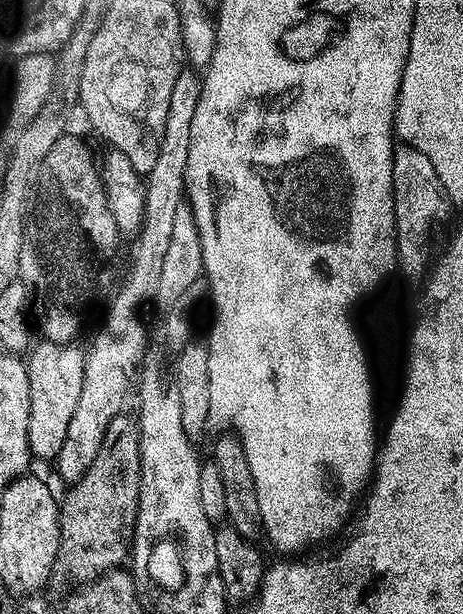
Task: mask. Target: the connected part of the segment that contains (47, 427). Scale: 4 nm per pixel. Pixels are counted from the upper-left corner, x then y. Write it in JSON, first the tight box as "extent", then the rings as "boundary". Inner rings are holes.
{"extent":[27,340,84,461],"boundary":[[[53,340],[37,343],[27,353],[28,382],[30,384],[30,418],[28,419],[28,451],[40,460],[55,461],[62,450],[62,442],[66,438],[66,426],[70,426],[70,418],[74,418],[74,406],[78,406],[78,394],[82,392],[82,378],[84,377],[83,347],[76,348],[75,343],[55,344]]]}

